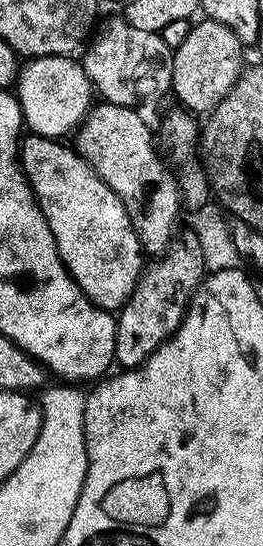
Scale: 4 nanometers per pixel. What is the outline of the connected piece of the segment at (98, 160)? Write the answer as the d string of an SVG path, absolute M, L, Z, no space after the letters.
M98 103L76 133L75 151L101 175L103 182L123 202L144 255L160 258L169 251L178 235L177 219L183 209L181 181L178 173L173 173L161 161L153 132L141 114L135 108Z

